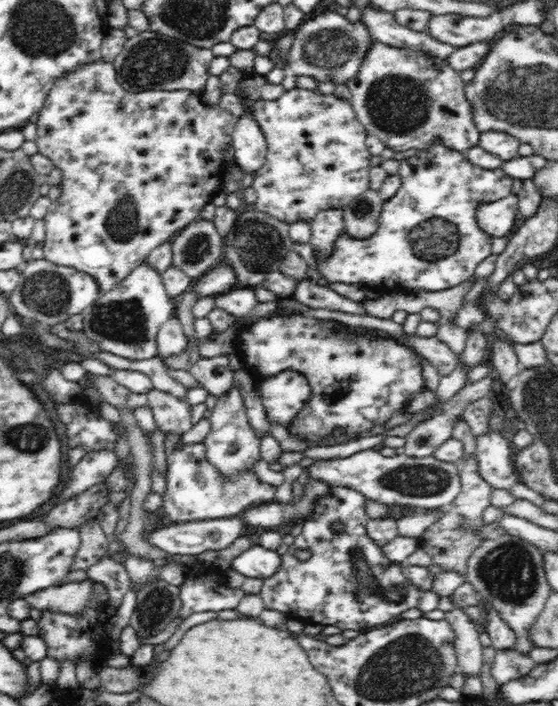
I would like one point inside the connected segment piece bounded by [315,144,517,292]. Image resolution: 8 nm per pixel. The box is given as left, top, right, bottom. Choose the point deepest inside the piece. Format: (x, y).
(428, 238)

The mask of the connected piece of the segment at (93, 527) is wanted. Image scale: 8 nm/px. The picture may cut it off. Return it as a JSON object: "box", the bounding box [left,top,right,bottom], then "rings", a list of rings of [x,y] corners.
{"box":[70,519,108,571],"rings":[[[94,519],[78,527],[81,545],[70,565],[70,571],[85,570],[107,556],[108,540],[100,527],[100,521]]]}

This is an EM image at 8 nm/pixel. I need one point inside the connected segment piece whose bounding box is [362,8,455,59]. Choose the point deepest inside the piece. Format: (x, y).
(383, 27)

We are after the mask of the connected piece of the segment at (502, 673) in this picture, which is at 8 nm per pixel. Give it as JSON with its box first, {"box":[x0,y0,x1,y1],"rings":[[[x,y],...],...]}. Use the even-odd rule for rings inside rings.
{"box":[490,648,536,685],"rings":[[[512,648],[495,652],[490,671],[495,681],[504,685],[528,674],[534,668],[534,665],[536,663],[529,654],[522,654],[516,651],[516,648]]]}

